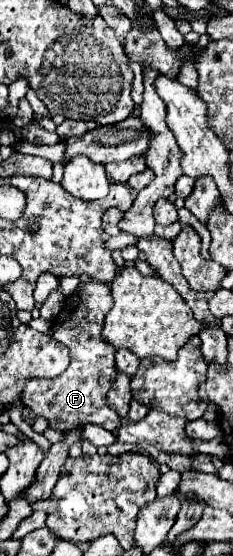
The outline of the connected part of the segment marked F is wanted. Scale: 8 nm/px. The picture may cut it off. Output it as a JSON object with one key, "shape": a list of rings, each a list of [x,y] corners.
{"shape":[[[101,281],[79,283],[79,287],[65,299],[63,309],[53,321],[53,337],[69,347],[71,363],[69,367],[51,381],[29,379],[23,387],[21,399],[23,405],[33,413],[47,417],[49,427],[57,431],[71,431],[75,427],[83,427],[87,423],[95,423],[113,431],[121,425],[121,419],[109,405],[105,403],[105,395],[113,385],[117,375],[115,369],[115,349],[103,343],[101,339],[101,323],[113,305],[111,289]]]}

